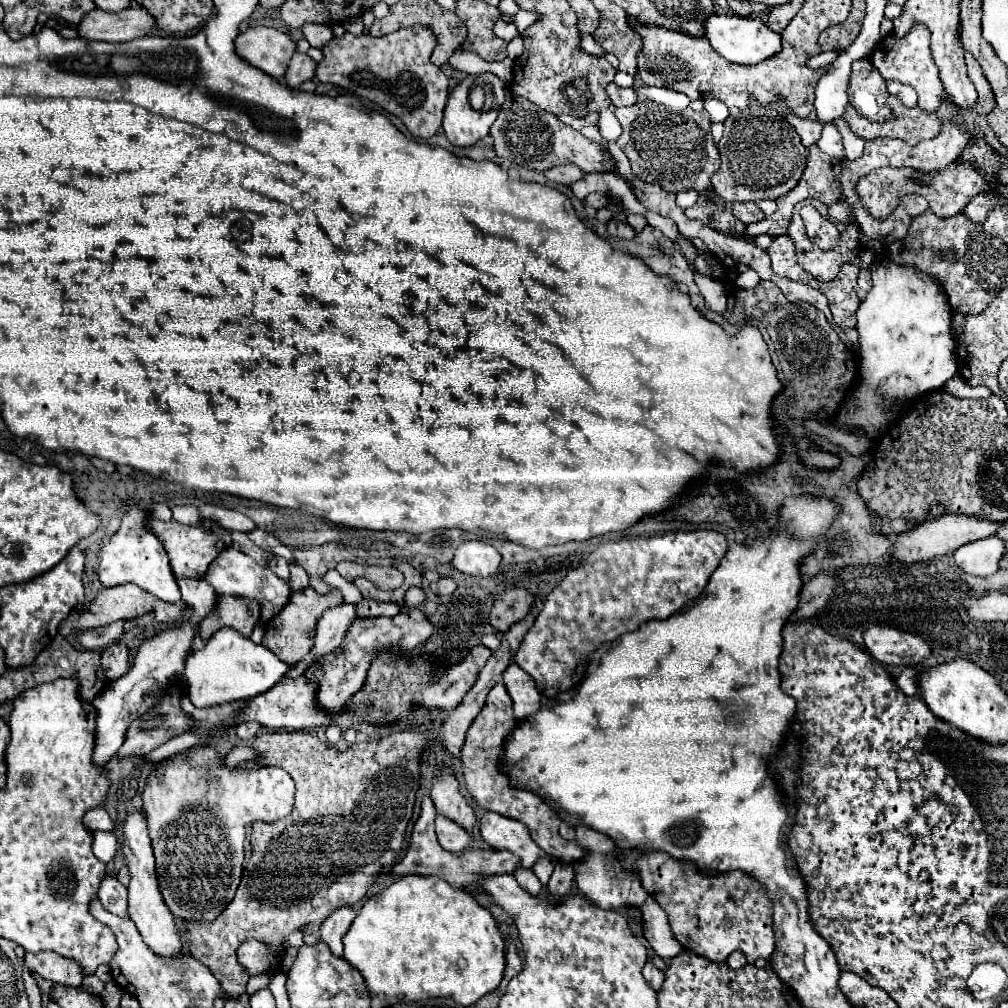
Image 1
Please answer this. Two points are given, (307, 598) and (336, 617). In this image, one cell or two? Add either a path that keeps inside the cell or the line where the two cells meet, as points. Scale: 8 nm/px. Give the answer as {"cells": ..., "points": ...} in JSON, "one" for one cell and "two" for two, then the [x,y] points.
{"cells":"two","points":[[294,665],[303,660],[311,651],[314,644],[316,623],[319,621],[320,615],[323,615],[325,610],[340,606],[343,602]]}

